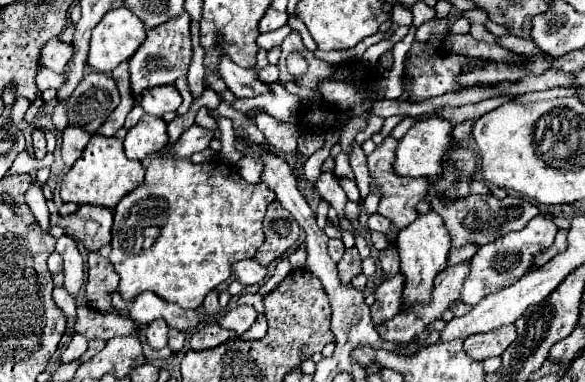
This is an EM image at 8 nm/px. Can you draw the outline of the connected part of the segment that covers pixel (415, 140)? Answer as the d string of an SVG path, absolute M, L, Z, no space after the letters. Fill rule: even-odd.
M428 117L418 121L398 143L394 171L406 177L436 177L440 165L444 165L444 153L452 145L452 123L444 117Z

